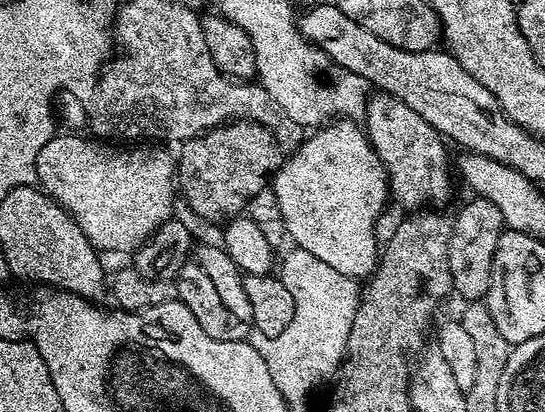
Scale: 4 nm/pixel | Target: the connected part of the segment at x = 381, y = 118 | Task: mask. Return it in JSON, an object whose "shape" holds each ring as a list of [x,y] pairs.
{"shape":[[[375,93],[367,100],[365,134],[387,170],[387,186],[392,200],[407,209],[439,205],[451,195],[451,175],[447,172],[445,140],[421,113],[413,113],[405,101],[392,95]]]}

